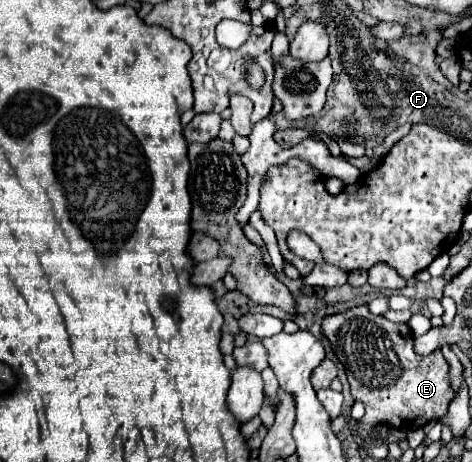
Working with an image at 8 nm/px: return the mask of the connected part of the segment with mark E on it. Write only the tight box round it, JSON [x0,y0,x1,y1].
[323,305,453,437]

